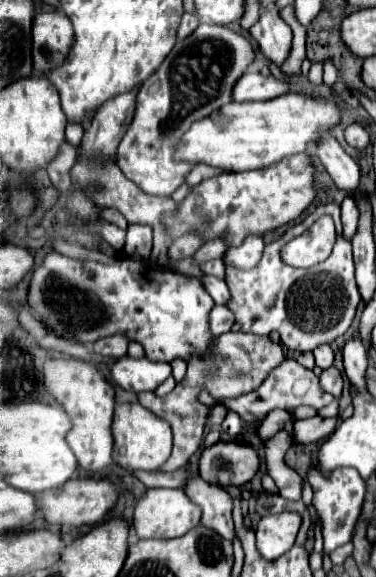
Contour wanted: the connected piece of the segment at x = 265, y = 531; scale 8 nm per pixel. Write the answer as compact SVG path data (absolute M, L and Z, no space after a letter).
M281 512L263 516L257 524L257 550L263 558L275 560L285 554L297 538L301 516L297 512Z

